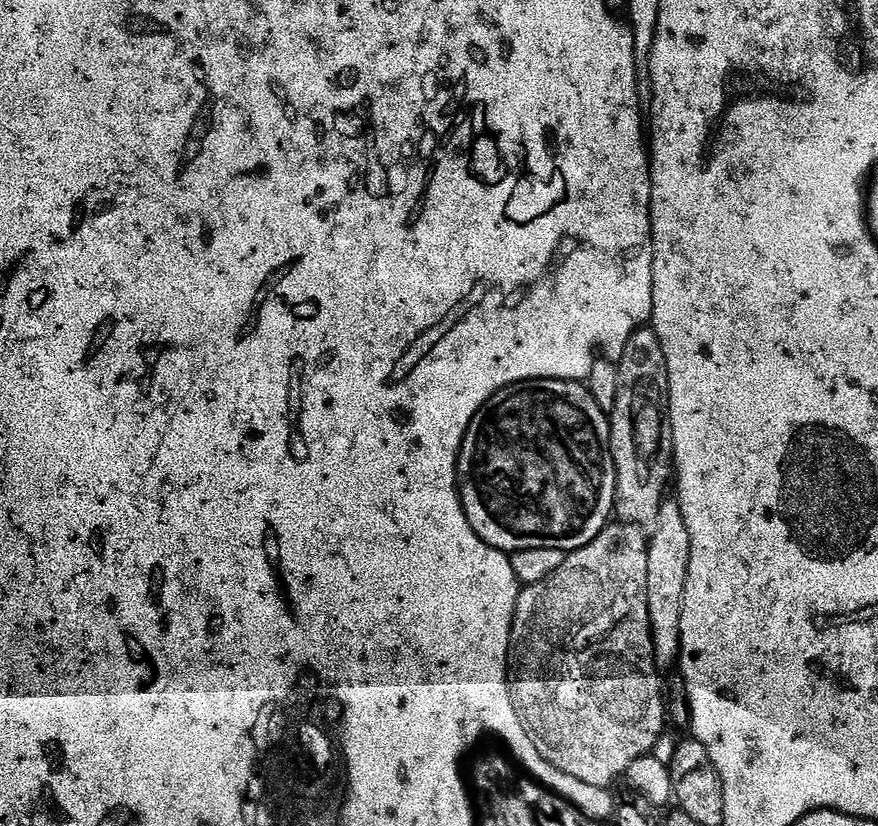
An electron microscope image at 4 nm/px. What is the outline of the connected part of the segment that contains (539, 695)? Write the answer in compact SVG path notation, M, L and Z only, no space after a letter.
M621 522L609 523L607 528L600 531L600 536L594 538L594 542L590 542L585 548L579 548L577 552L569 552L566 562L562 562L562 566L554 574L550 574L550 578L546 578L537 584L530 584L520 589L520 597L516 603L516 613L514 614L514 622L512 623L512 650L510 653L510 687L512 689L512 701L518 710L518 714L522 718L522 726L526 726L526 734L530 734L530 742L534 742L534 746L538 750L538 754L542 754L542 758L546 762L550 762L550 766L554 766L558 770L562 770L562 774L570 774L570 778L578 778L578 782L586 782L586 786L598 786L599 788L611 789L612 783L616 779L623 777L627 773L632 762L638 761L643 756L649 755L653 751L655 744L659 742L660 735L664 732L664 718L666 722L666 702L664 706L664 684L660 681L662 675L661 669L656 662L654 654L654 642L652 641L652 623L650 622L650 610L648 609L648 542L649 537L646 535L645 529L638 524L625 524Z

